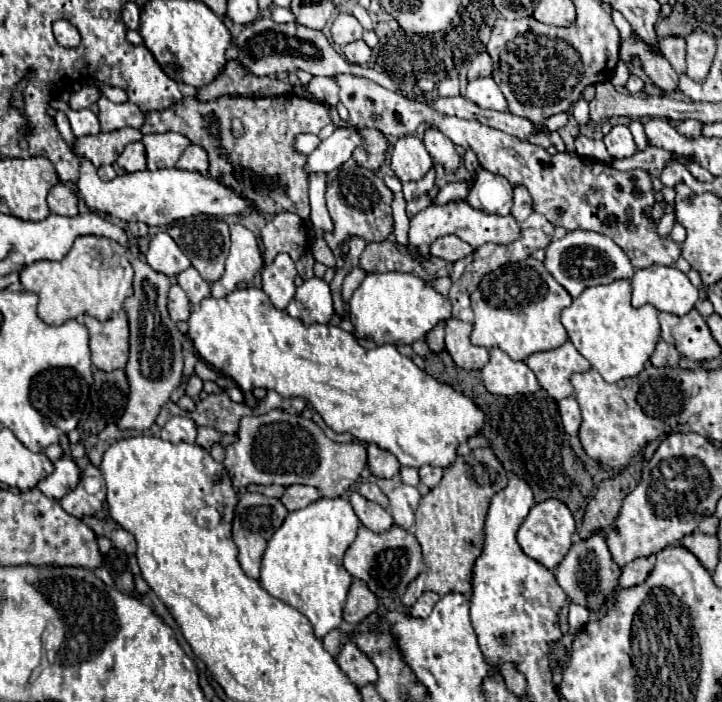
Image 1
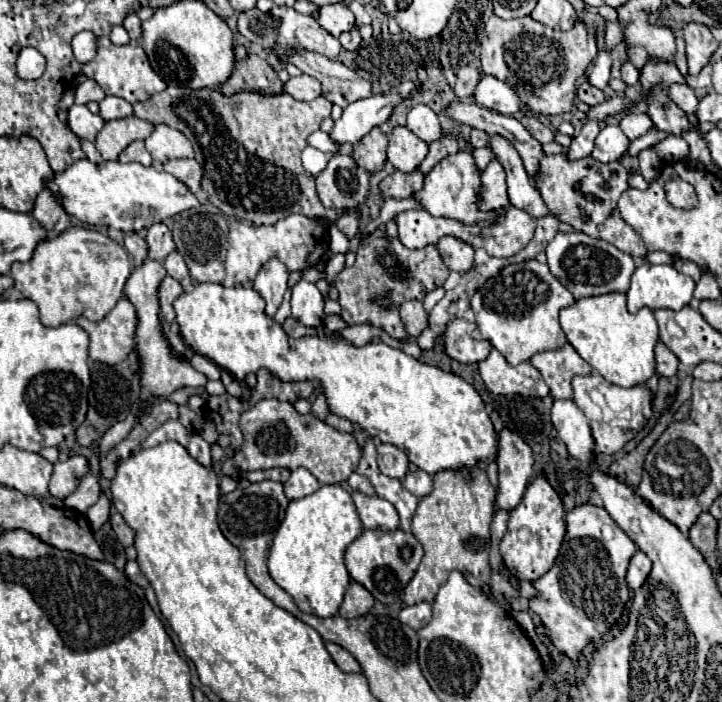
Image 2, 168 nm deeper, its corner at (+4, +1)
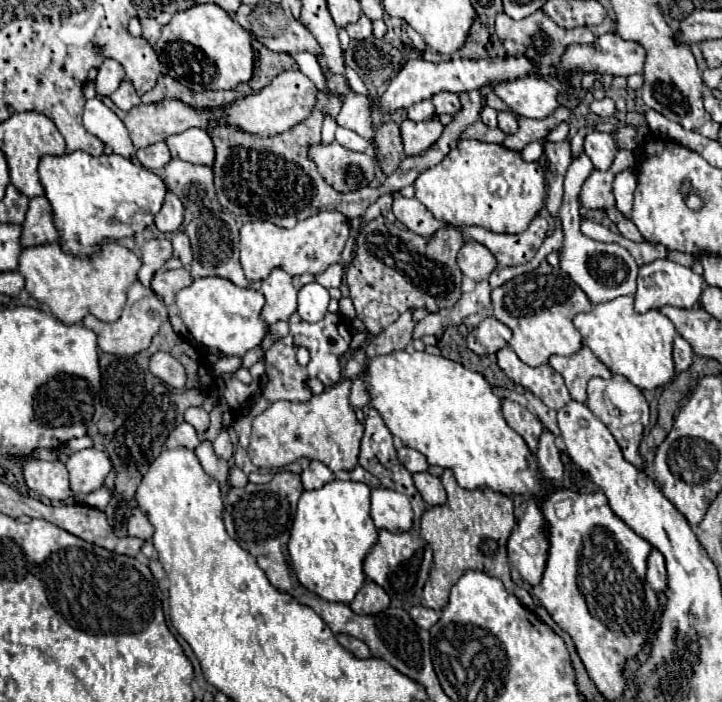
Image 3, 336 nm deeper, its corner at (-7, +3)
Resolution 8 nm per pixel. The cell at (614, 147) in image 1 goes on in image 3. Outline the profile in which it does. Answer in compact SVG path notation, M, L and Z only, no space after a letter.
M593 132L585 138L585 152L587 156L593 160L597 170L609 170L611 162L615 160L617 154L617 144L615 138L611 134L603 134L603 132Z

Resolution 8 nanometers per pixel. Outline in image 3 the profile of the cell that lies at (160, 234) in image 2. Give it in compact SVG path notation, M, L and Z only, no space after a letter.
M167 192L167 202L163 204L163 210L155 216L155 226L163 234L173 234L177 228L181 228L181 222L183 222L183 204L173 192Z

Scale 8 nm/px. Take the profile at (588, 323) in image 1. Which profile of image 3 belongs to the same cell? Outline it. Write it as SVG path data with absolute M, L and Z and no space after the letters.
M619 296L611 302L595 304L591 312L577 314L573 320L575 328L583 336L583 344L613 372L631 380L641 390L653 390L667 384L673 376L673 338L675 326L659 310L637 314L633 310L633 296Z

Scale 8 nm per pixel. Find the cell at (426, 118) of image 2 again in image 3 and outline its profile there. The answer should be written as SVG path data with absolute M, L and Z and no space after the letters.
M423 100L423 102L415 104L415 106L411 106L407 112L409 112L407 116L411 120L419 120L419 122L429 122L429 120L433 120L437 116L435 106L433 106L431 100Z

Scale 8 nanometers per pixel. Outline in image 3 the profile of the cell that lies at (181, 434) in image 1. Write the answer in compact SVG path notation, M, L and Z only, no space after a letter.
M181 422L165 440L165 448L175 448L175 446L185 446L189 450L195 450L199 446L199 436L195 432L195 428L187 422Z

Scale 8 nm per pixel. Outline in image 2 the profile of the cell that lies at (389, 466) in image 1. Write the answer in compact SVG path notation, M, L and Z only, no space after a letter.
M378 444L378 466L382 474L402 480L408 472L408 464L408 456L400 448L392 444Z

